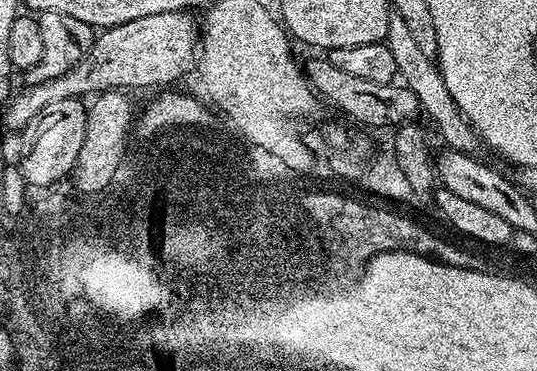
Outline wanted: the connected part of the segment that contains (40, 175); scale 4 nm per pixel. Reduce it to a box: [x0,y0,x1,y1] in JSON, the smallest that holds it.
[19,97,87,186]

